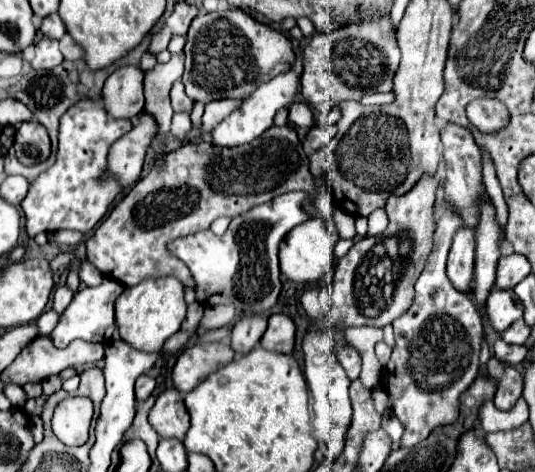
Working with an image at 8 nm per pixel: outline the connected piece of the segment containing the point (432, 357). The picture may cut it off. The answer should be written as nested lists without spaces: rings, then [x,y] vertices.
[[[447,205],[437,221],[433,249],[425,269],[415,283],[413,305],[393,321],[397,347],[381,371],[383,387],[391,397],[391,411],[405,427],[401,447],[413,447],[441,425],[459,417],[459,395],[471,387],[479,375],[479,349],[483,339],[481,315],[473,301],[457,291],[445,275],[445,261],[453,233],[461,227],[459,211]]]

